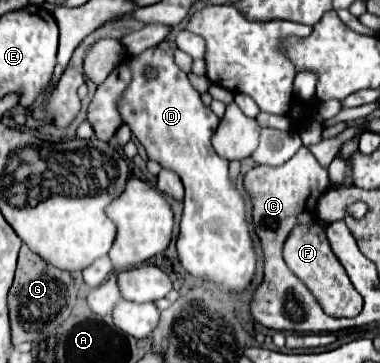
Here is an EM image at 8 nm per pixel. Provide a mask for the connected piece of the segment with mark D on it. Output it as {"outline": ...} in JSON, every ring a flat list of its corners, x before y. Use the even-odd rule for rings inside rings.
{"outline":[[163,40,161,44,143,50,137,56,127,56,123,62,129,62,129,70,133,70,133,78,125,94,121,94,121,102,117,110,121,110,123,122,131,128,133,136,143,144,147,158,159,162,163,168,169,168,179,174,185,186,185,208,181,218,181,232,177,238,177,252,183,268,195,278,205,278,213,284,219,284,225,292,243,292,255,274,255,252,249,236,249,226,245,220,245,204,241,194,229,184,229,162,219,158,211,146,211,136,219,124,219,118,203,104,201,94,191,86,187,74,179,70,173,62,175,42],[145,66,157,66,157,78,147,80,141,72]]}

